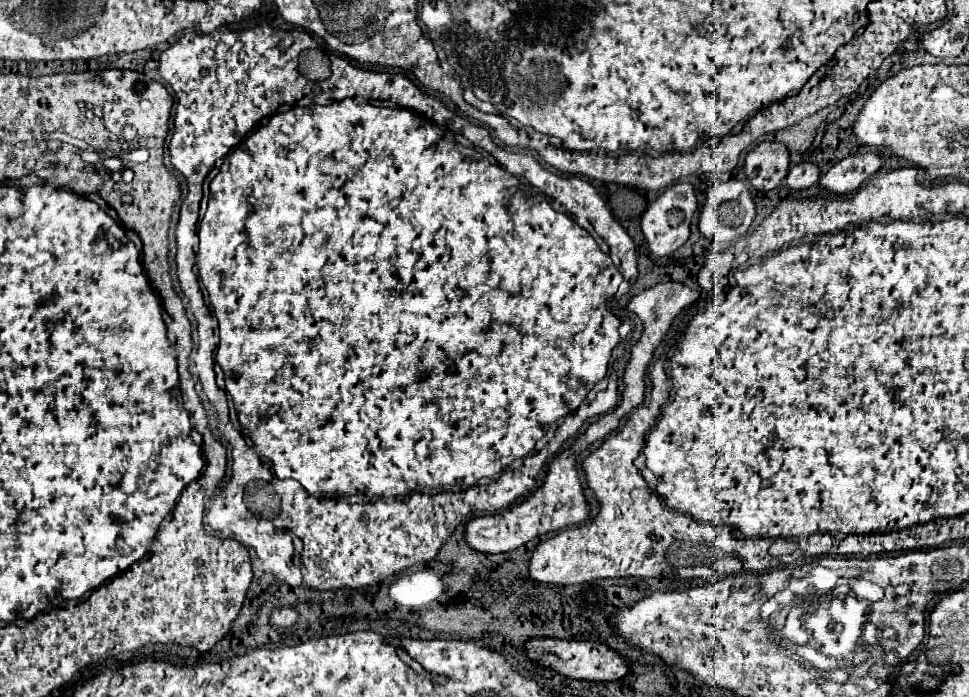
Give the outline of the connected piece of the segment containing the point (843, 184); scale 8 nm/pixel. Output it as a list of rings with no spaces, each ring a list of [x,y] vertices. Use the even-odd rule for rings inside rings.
[[[877,153],[845,157],[837,165],[833,165],[825,175],[821,175],[819,187],[829,193],[835,193],[835,195],[853,193],[861,187],[861,183],[867,177],[871,177],[875,171],[879,171],[879,167],[881,167],[881,157]]]

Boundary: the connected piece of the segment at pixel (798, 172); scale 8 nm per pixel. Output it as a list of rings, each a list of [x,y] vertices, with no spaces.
[[[799,163],[795,167],[789,169],[785,183],[789,187],[789,191],[803,191],[811,185],[815,185],[819,179],[819,167],[813,163]]]

